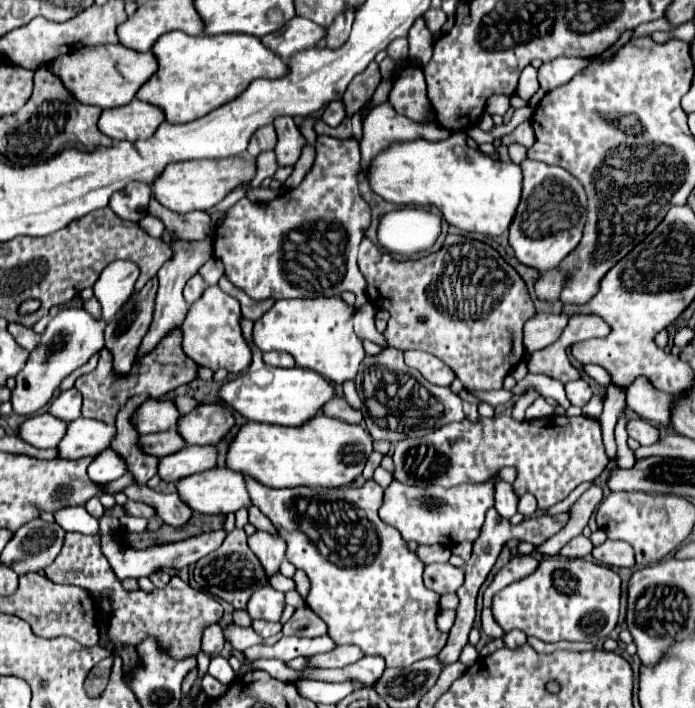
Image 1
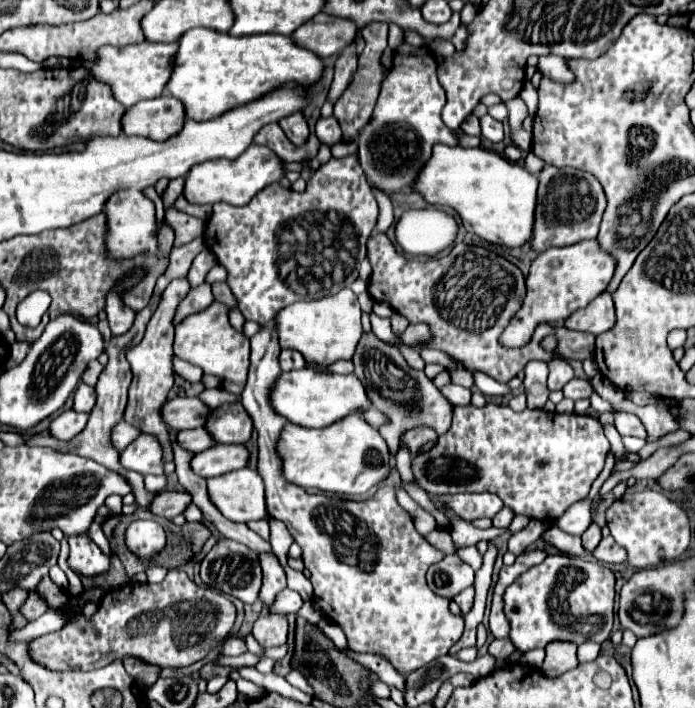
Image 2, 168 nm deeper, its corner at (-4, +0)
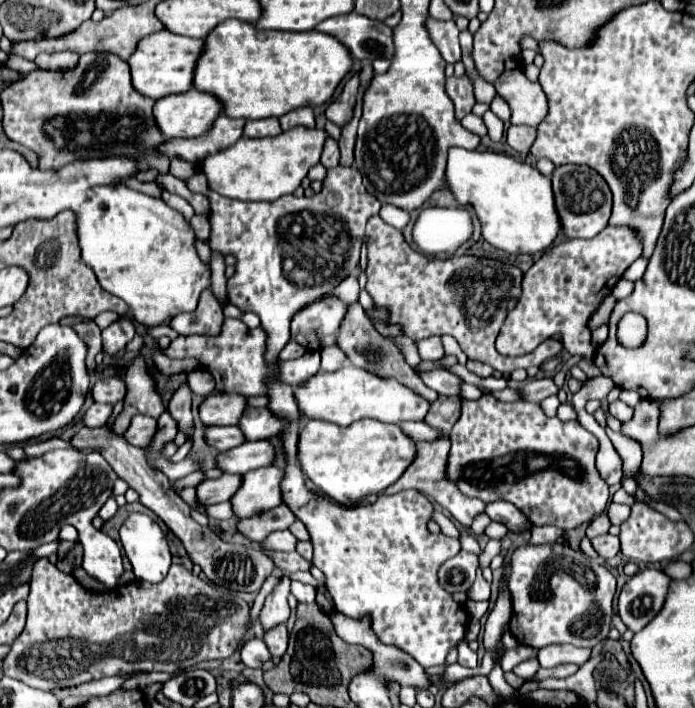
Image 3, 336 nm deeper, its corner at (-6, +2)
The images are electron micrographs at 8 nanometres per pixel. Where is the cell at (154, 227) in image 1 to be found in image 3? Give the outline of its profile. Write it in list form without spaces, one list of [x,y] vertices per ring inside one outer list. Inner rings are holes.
[[[174,158],[170,164],[170,173],[174,176],[180,178],[181,180],[186,180],[191,177],[196,172],[196,166],[192,162],[184,161],[180,158]]]

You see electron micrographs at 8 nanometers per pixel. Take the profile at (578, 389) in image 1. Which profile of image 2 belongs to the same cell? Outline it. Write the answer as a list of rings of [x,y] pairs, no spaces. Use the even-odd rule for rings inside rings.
[[[573,378],[571,382],[567,382],[567,386],[563,386],[563,394],[565,394],[565,398],[571,398],[571,400],[583,400],[583,398],[591,398],[593,388],[591,388],[589,380]]]

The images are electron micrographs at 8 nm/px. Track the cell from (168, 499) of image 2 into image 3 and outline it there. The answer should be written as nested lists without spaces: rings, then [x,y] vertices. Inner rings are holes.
[[[223,474],[217,480],[205,480],[203,484],[197,486],[199,502],[209,506],[209,504],[231,500],[239,484],[241,484],[241,474]]]

